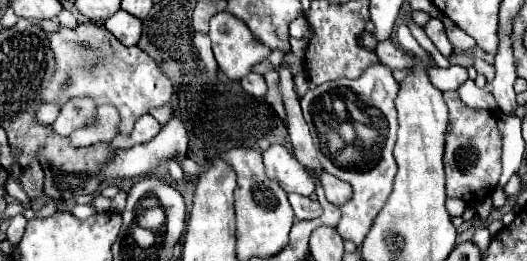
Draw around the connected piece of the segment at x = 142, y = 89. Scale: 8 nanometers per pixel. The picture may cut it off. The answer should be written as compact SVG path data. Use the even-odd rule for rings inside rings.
M84 21L76 27L64 27L58 23L58 31L48 33L48 41L56 69L42 101L64 107L74 97L88 97L96 107L114 105L120 113L120 135L132 133L138 117L154 107L166 105L174 93L172 81L148 53L138 45L126 47L102 23Z

